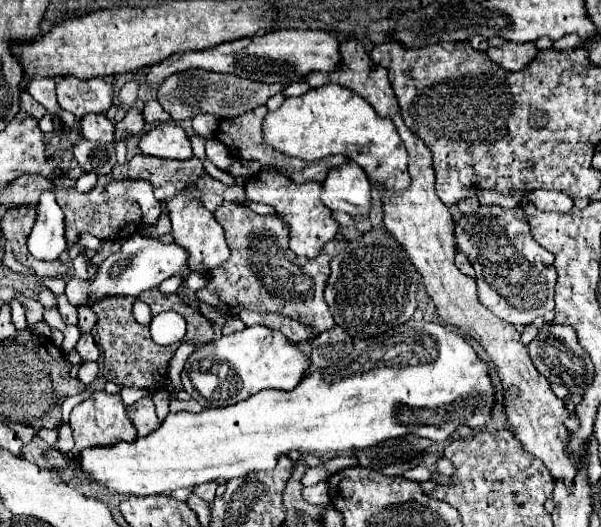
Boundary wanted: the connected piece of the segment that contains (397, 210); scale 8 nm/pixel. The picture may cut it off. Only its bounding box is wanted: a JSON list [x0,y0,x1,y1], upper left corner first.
[381,143,577,487]

